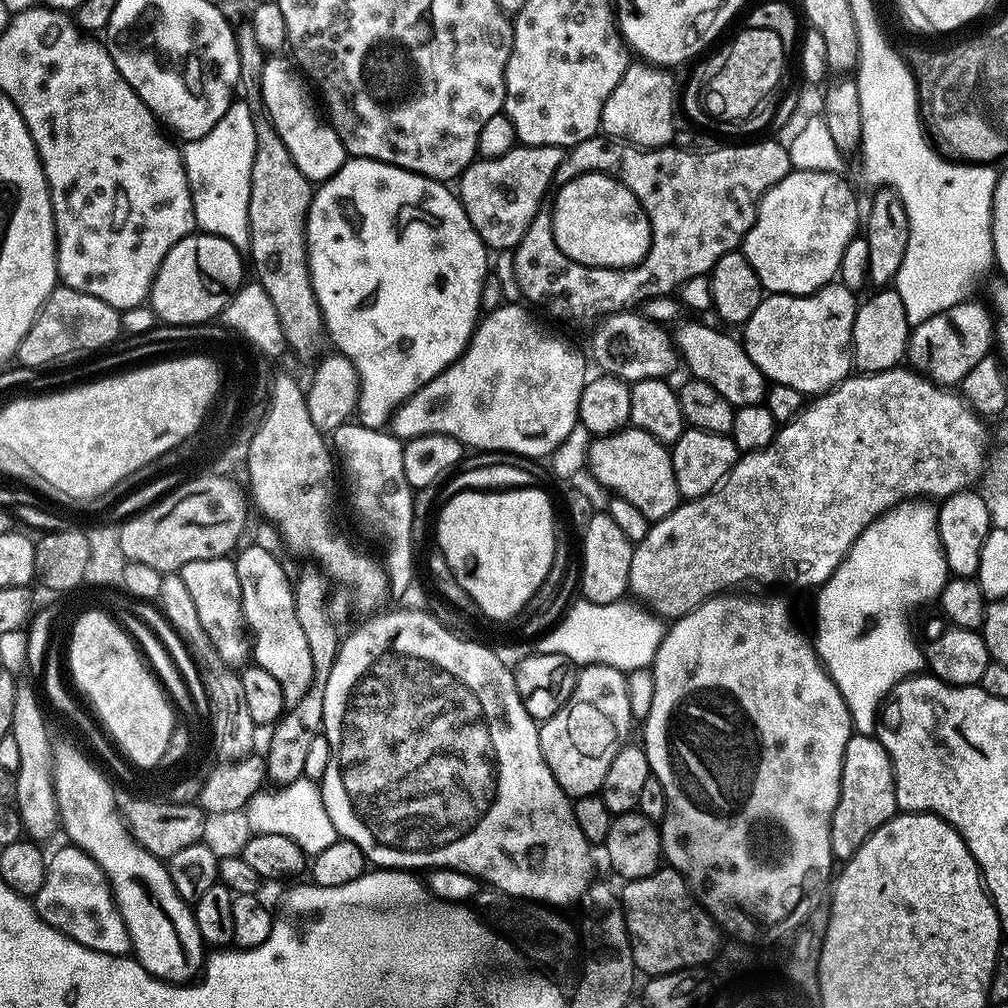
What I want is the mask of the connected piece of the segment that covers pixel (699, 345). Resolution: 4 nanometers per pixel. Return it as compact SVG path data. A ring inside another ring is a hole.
M684 324L674 332L674 342L682 355L682 364L689 368L695 379L706 382L736 408L765 403L770 381L754 366L750 354L746 354L743 343L708 324Z

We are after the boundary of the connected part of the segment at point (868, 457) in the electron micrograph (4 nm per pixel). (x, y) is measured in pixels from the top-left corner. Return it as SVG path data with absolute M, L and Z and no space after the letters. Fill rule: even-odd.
M897 366L885 372L870 372L867 374L852 374L841 384L837 384L830 392L815 397L788 424L777 431L772 444L757 452L746 452L736 461L736 465L728 471L728 476L715 492L707 492L697 500L684 500L666 518L655 521L649 527L646 538L635 545L632 550L630 562L630 578L628 586L633 596L641 605L647 606L655 615L661 618L679 618L694 610L703 600L712 596L727 593L735 584L743 580L769 580L776 584L797 584L800 588L819 586L834 574L834 570L844 560L844 555L850 546L870 522L874 522L901 500L909 498L943 498L953 496L955 492L975 485L981 477L986 463L986 450L984 452L984 428L981 417L977 416L967 403L955 391L947 387L932 383L927 376L921 376L915 370L904 366Z

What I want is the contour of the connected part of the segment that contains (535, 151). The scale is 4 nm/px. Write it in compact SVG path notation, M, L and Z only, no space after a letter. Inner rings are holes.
M520 144L498 158L477 158L458 177L460 205L466 210L466 218L478 230L478 238L488 249L515 249L530 222L541 211L544 195L553 187L554 170L562 162L565 149L558 146L530 146Z

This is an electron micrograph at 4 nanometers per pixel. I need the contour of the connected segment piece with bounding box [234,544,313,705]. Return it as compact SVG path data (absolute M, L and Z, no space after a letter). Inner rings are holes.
M256 544L243 548L235 553L234 559L238 570L238 586L242 586L244 623L248 625L252 641L254 664L278 681L285 701L294 705L306 694L313 677L309 643L306 642L305 631L295 614L294 584L291 579L288 581L288 576L274 553L267 552Z

